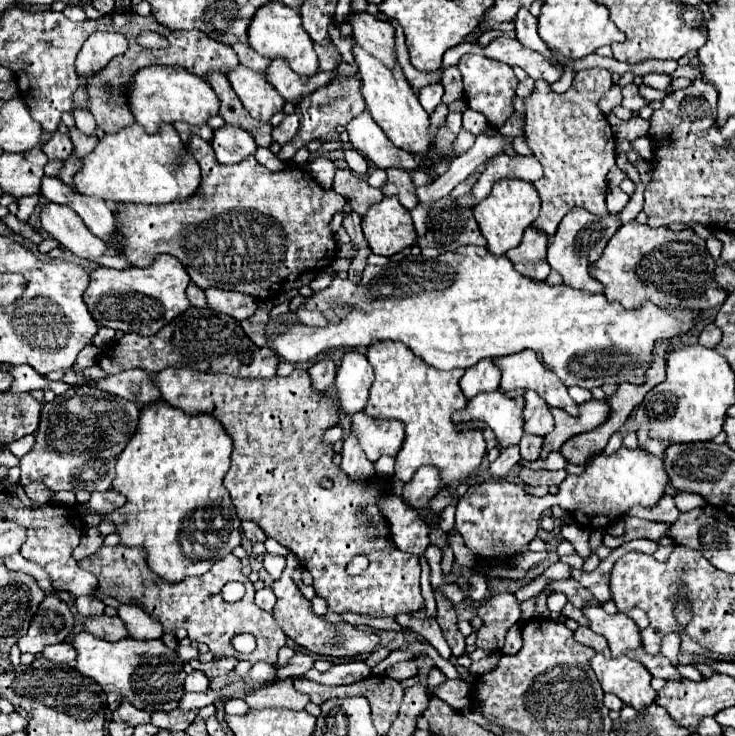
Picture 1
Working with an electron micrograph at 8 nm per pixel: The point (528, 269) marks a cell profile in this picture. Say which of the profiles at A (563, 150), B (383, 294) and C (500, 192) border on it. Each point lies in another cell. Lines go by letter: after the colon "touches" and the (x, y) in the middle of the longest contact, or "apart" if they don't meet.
A: touches (540, 231)
B: touches (519, 272)
C: touches (520, 241)

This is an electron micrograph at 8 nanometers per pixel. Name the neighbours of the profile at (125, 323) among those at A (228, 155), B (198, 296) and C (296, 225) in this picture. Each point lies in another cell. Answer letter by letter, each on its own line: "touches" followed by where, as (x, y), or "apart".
A: apart
B: touches (187, 294)
C: touches (171, 255)

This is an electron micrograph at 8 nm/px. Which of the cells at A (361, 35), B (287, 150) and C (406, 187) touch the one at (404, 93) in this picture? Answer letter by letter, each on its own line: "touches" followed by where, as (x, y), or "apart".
A: touches (375, 56)
B: touches (360, 91)
C: apart

